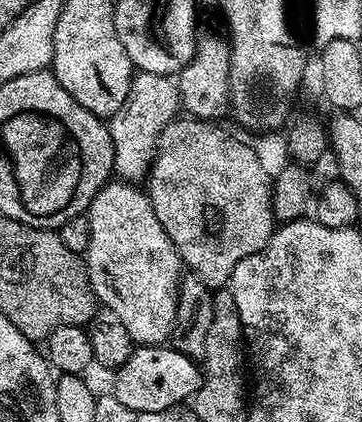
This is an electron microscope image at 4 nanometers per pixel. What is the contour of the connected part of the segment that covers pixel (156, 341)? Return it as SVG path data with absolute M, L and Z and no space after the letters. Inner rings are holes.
M110 180L90 204L87 217L91 224L91 244L87 244L85 267L89 269L89 283L98 303L104 309L116 312L119 320L131 332L137 346L159 346L168 343L177 324L177 292L183 277L183 263L171 236L163 232L159 216L155 216L149 195L140 185L124 180Z

